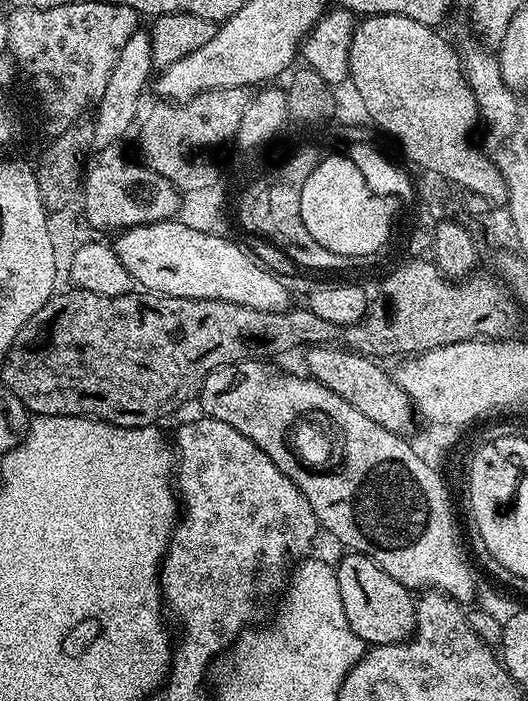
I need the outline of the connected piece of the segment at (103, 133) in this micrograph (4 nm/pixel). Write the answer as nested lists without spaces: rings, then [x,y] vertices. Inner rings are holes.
[[[138,30],[130,34],[129,41],[118,54],[118,62],[114,62],[114,70],[110,72],[110,82],[106,82],[106,91],[94,106],[96,120],[91,121],[92,142],[91,147],[99,150],[111,148],[137,123],[140,112],[140,99],[144,96],[144,87],[149,87],[154,76],[152,63],[152,37],[147,31]],[[136,115],[137,120],[136,120]],[[136,120],[136,121],[135,121]]]

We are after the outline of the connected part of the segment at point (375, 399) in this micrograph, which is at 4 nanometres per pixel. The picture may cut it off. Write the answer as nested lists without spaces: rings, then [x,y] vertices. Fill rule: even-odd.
[[[308,346],[303,349],[304,364],[308,367],[307,375],[317,380],[322,386],[334,390],[338,398],[346,398],[370,422],[378,422],[386,430],[397,434],[407,433],[407,428],[414,421],[412,399],[398,386],[391,371],[379,368],[371,356],[362,356],[343,346]]]

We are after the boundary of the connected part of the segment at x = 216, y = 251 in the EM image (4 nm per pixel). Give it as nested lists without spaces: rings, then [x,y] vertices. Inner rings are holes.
[[[173,218],[126,228],[117,236],[120,237],[114,243],[116,260],[122,262],[141,289],[158,292],[162,296],[234,302],[238,306],[250,306],[263,312],[282,312],[289,307],[287,286],[270,269],[263,268],[250,253],[243,252],[234,241],[227,240],[224,234],[202,233],[184,225],[179,218]]]

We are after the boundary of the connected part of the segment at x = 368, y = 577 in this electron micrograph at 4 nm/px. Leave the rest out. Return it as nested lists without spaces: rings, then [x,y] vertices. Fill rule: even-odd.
[[[349,551],[348,556],[335,565],[336,577],[338,578],[338,590],[342,590],[342,606],[346,610],[346,622],[350,622],[350,630],[358,634],[358,638],[365,645],[375,646],[378,644],[402,644],[412,638],[416,631],[416,600],[413,593],[402,582],[390,578],[382,566],[378,566],[370,558],[366,558],[360,552]]]

